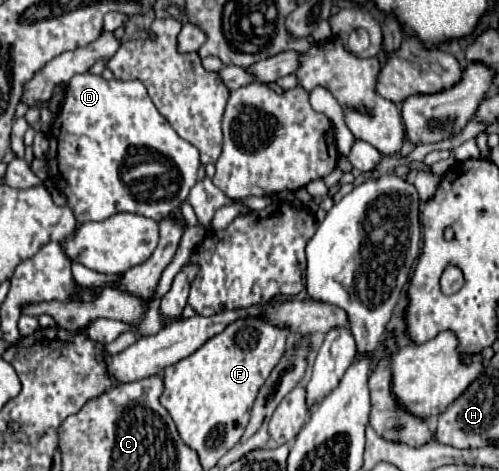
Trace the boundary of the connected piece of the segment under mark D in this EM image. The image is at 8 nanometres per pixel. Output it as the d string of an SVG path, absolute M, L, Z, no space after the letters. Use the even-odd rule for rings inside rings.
M90 72L74 76L66 86L66 100L52 124L52 130L54 132L50 132L50 150L46 154L48 174L50 174L52 184L66 196L66 200L68 200L70 208L74 210L76 220L80 224L90 222L90 220L106 220L120 212L140 214L140 216L160 222L160 220L164 220L164 216L168 216L174 208L178 208L188 198L190 188L196 184L196 174L200 168L198 150L174 132L174 128L168 124L168 120L152 104L150 96L140 80L116 80L116 78L104 80L102 76L96 76ZM128 146L148 146L154 152L158 152L160 156L164 156L180 174L178 176L180 180L174 178L174 184L172 184L178 192L152 194L146 198L136 196L120 178L120 170L124 164L124 152Z

